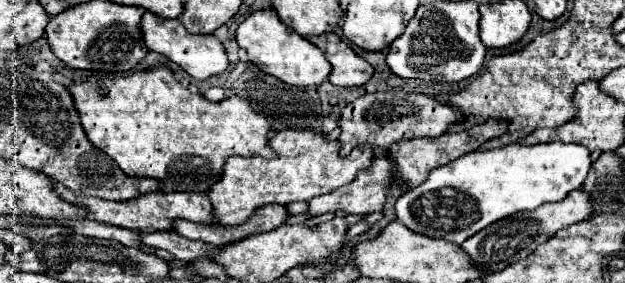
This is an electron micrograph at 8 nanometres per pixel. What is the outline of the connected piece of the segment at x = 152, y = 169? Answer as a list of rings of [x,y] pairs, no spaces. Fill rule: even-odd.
[[[167,66],[71,84],[69,92],[73,92],[83,130],[91,144],[109,154],[127,176],[155,178],[163,182],[167,192],[209,192],[223,176],[223,166],[229,156],[275,156],[267,136],[271,124],[263,114],[257,114],[245,98],[229,96],[221,102],[209,102],[199,92],[181,86]]]

